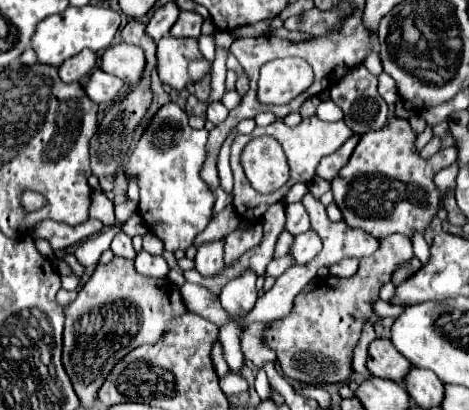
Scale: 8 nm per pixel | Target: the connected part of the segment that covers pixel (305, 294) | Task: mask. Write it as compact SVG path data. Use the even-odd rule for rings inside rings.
M391 234L387 238L381 240L381 246L375 254L361 258L359 264L359 272L351 278L335 278L335 276L319 276L313 278L297 296L295 296L295 304L289 316L281 318L279 322L275 322L267 332L265 332L265 342L271 350L275 350L277 354L277 364L281 366L283 374L305 382L305 384L313 384L313 386L321 386L321 384L333 384L333 382L349 382L351 374L353 374L353 366L351 366L351 358L353 358L353 350L361 338L363 332L363 324L371 322L373 326L381 320L375 312L373 312L373 300L379 298L379 290L391 282L395 270L413 258L413 246L411 240L405 238L403 234Z

